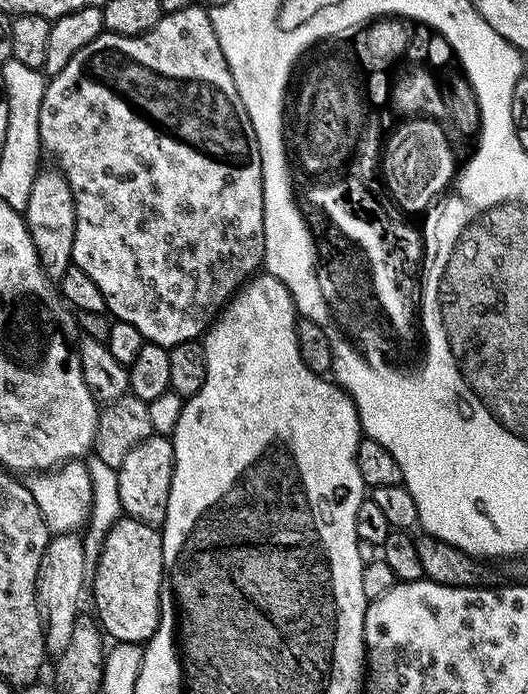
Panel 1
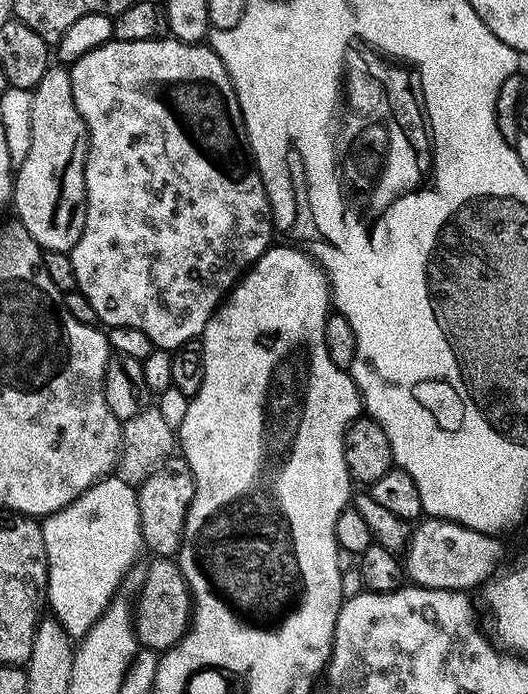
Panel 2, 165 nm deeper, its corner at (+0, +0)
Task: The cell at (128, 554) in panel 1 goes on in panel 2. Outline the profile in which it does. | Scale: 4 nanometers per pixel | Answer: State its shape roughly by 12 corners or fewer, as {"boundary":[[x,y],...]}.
{"boundary":[[171,559],[151,561],[135,625],[163,654],[192,623],[192,595]]}

